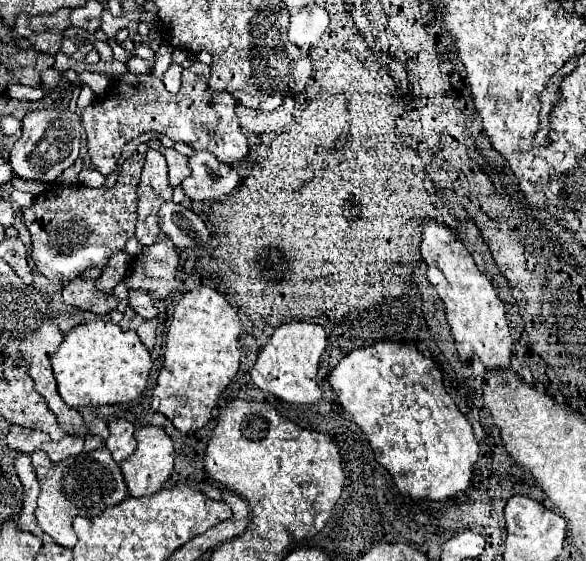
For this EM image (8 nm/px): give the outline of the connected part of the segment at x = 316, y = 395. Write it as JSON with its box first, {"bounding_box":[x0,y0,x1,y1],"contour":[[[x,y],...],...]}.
{"bounding_box":[252,322,326,404],"contour":[[[288,322],[276,328],[266,346],[260,350],[258,360],[252,368],[252,382],[288,404],[316,404],[322,398],[322,392],[316,382],[320,356],[326,348],[326,332],[318,324],[308,322]]]}

